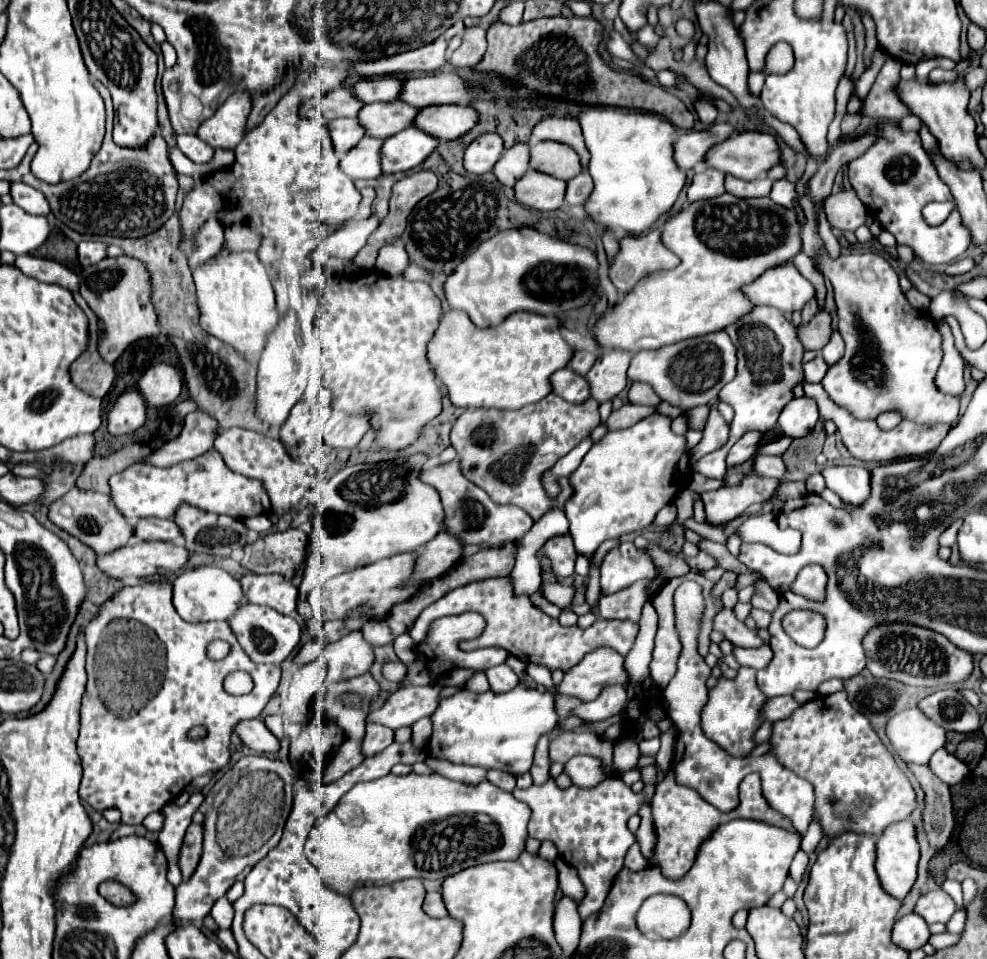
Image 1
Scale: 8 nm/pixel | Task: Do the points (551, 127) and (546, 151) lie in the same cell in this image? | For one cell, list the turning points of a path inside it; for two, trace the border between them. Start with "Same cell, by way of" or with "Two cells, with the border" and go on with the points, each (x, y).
Two cells, with the border (534, 142), (556, 141), (572, 146), (574, 150), (577, 150), (580, 160), (583, 162), (583, 167), (586, 169)

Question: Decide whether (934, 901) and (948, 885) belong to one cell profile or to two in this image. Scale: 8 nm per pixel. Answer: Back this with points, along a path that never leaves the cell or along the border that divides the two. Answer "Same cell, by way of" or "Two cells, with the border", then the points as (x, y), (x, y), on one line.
Two cells, with the border (941, 889), (944, 890), (947, 894), (949, 894), (949, 896), (951, 896), (951, 898), (955, 901), (957, 910)

